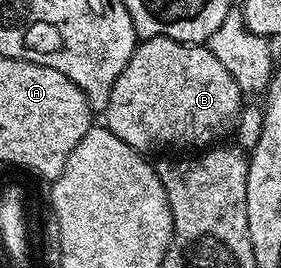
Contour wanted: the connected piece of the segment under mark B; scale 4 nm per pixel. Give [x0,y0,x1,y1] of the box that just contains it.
[102,35,245,153]

